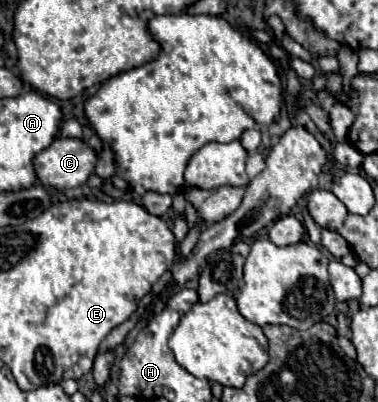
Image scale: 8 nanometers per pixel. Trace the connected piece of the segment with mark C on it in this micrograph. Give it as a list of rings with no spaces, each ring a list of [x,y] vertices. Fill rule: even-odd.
[[[56,137],[50,147],[42,149],[34,157],[34,171],[38,181],[44,187],[54,187],[54,189],[70,189],[84,185],[86,179],[94,173],[94,163],[96,163],[96,153],[82,143],[80,139],[66,139],[66,137]]]

